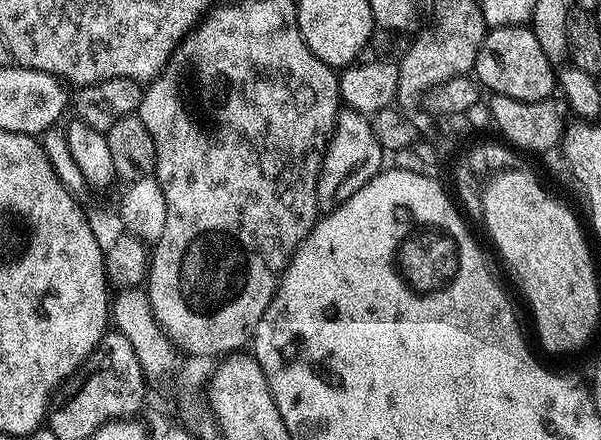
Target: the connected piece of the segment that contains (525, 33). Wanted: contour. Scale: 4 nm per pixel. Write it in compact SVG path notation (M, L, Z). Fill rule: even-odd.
M501 25L492 28L477 51L473 73L484 90L489 89L492 94L508 96L513 100L545 100L557 89L556 66L552 65L545 51L541 51L537 35L533 35L527 25Z

